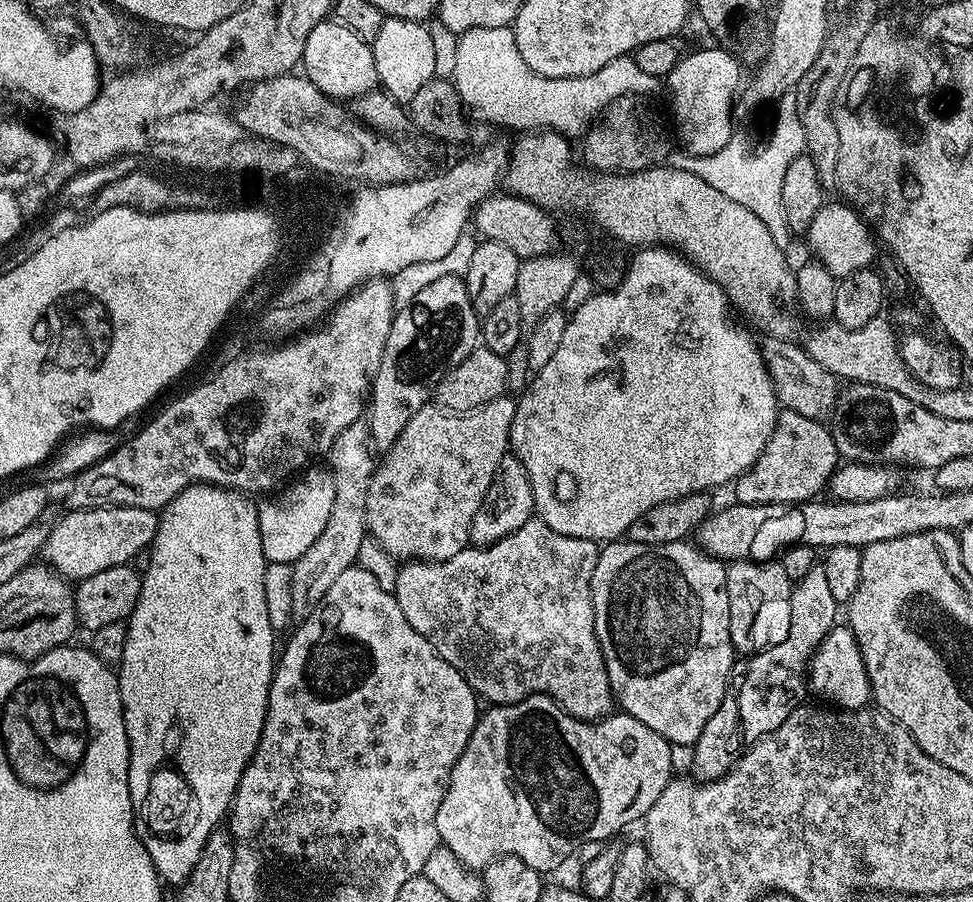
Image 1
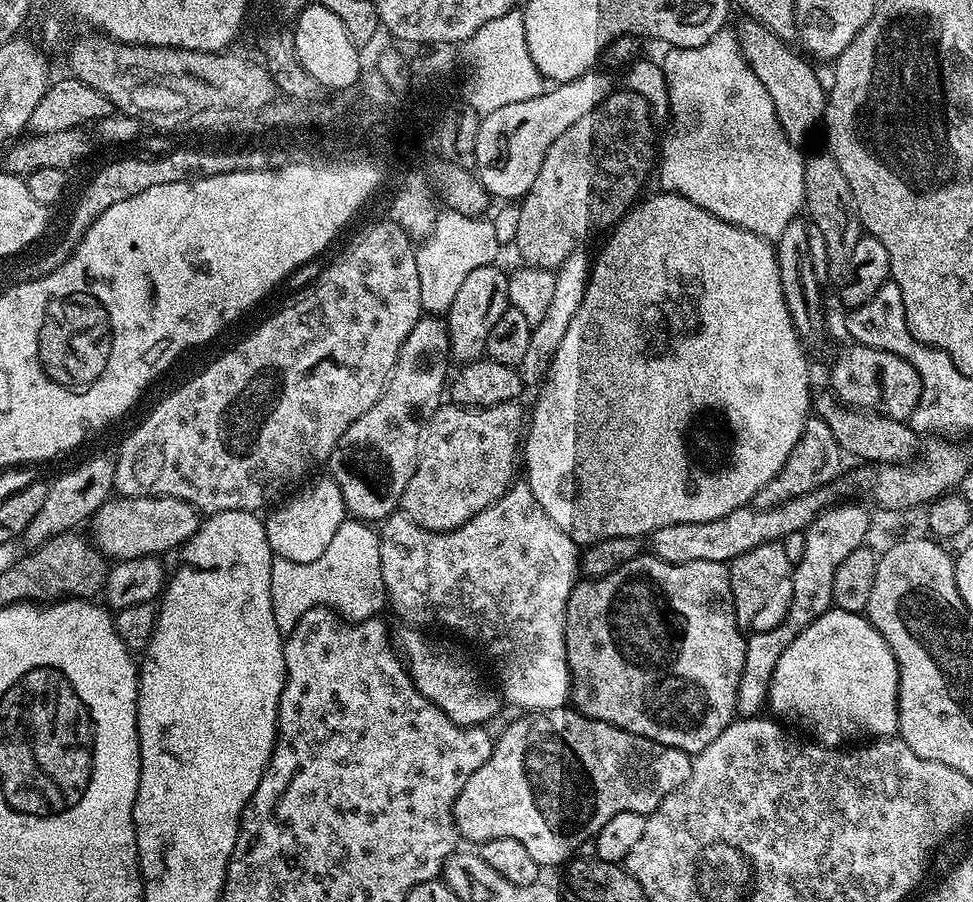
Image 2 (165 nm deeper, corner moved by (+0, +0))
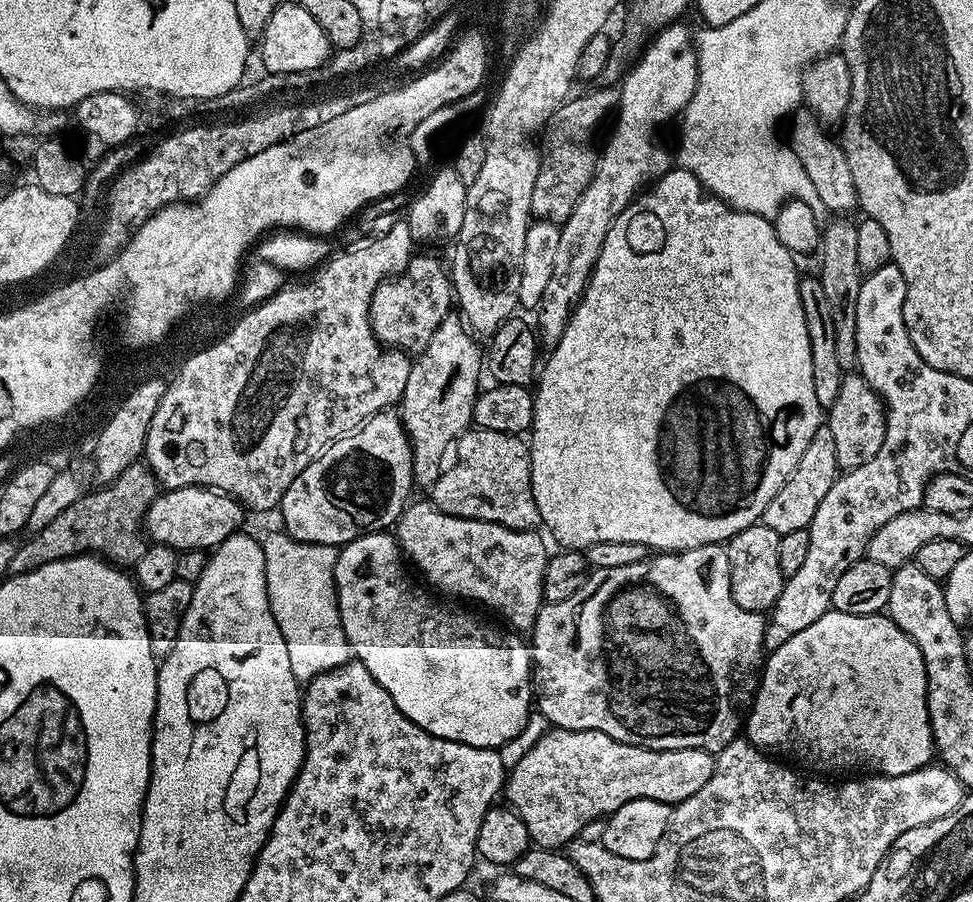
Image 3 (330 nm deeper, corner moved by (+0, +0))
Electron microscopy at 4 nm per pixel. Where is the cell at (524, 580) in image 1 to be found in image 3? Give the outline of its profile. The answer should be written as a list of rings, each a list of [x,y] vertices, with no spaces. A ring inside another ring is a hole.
[[[428,502],[409,503],[394,525],[401,553],[410,564],[412,559],[413,566],[433,584],[431,587],[437,593],[473,600],[509,620],[520,634],[531,629],[545,603],[544,575],[550,551],[540,534],[536,530],[523,532],[485,520],[458,518],[436,511]]]

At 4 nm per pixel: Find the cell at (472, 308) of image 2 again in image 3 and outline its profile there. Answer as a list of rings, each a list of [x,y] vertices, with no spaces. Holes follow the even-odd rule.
[[[449,314],[434,331],[429,344],[412,360],[410,378],[406,378],[406,390],[400,397],[398,415],[404,422],[408,441],[412,444],[412,478],[424,490],[431,489],[437,480],[445,463],[444,455],[449,455],[450,449],[460,436],[471,427],[473,406],[480,392],[480,374],[484,372],[482,348],[479,348],[477,337],[466,327],[465,321],[459,315]]]

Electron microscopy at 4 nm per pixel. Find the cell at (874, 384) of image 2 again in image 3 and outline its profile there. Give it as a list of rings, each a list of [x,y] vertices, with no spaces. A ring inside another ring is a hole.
[[[845,375],[842,386],[838,390],[838,398],[834,398],[831,408],[826,412],[826,427],[834,438],[840,469],[847,470],[862,466],[870,462],[870,458],[874,458],[878,450],[882,450],[882,442],[886,434],[885,419],[886,409],[879,392],[873,390],[863,376]]]

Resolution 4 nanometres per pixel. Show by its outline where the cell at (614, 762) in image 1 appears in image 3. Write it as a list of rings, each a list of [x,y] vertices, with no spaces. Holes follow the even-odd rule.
[[[552,728],[542,738],[538,738],[538,742],[534,742],[534,746],[530,746],[530,750],[526,750],[522,759],[510,769],[502,792],[505,797],[508,795],[507,807],[517,812],[522,822],[526,822],[531,843],[542,848],[560,850],[571,845],[588,823],[611,816],[626,806],[626,802],[653,800],[673,806],[680,804],[690,798],[690,794],[698,794],[698,790],[710,782],[715,765],[713,753],[701,748],[654,750],[618,742],[610,738],[610,734],[602,734],[598,730]]]

